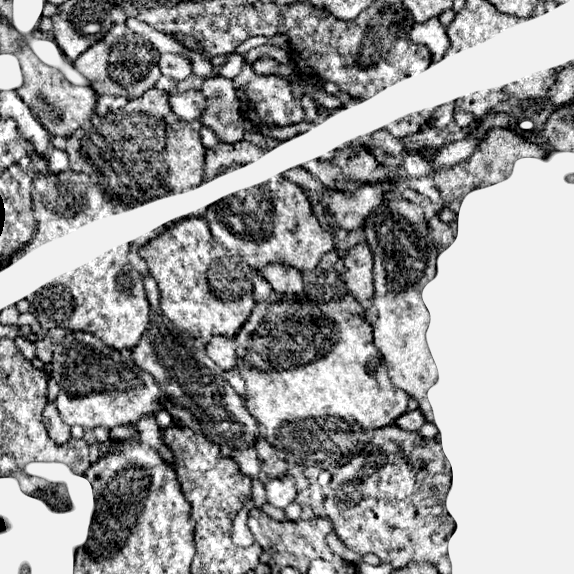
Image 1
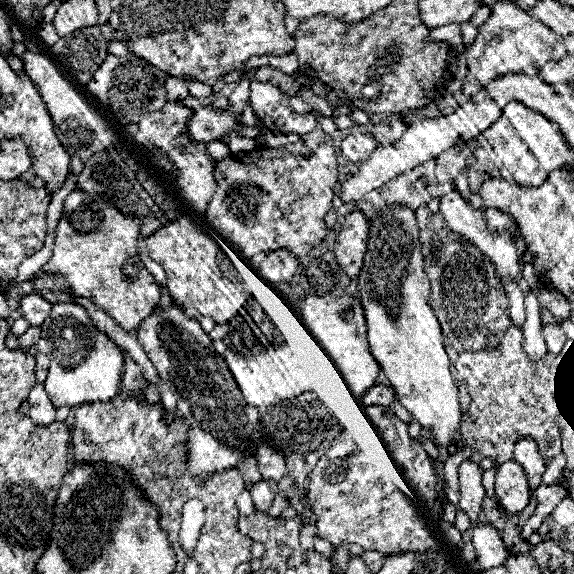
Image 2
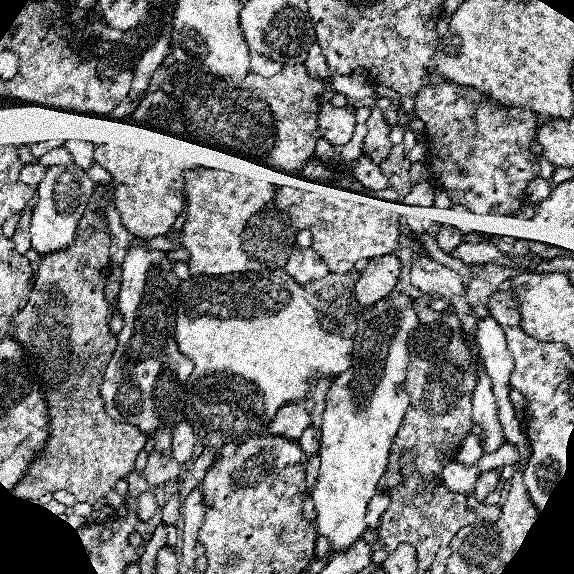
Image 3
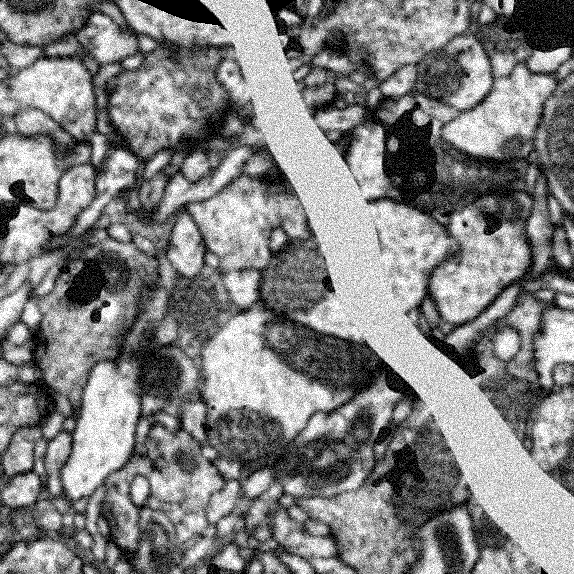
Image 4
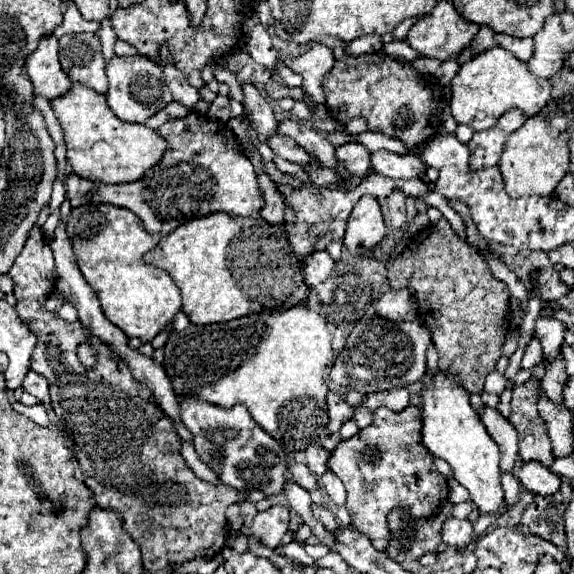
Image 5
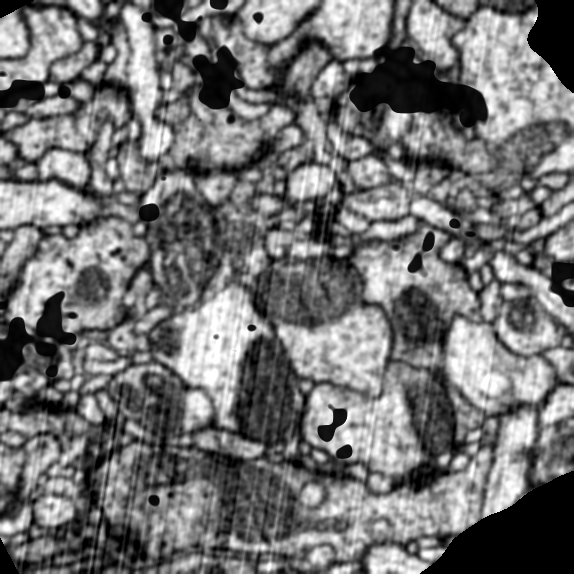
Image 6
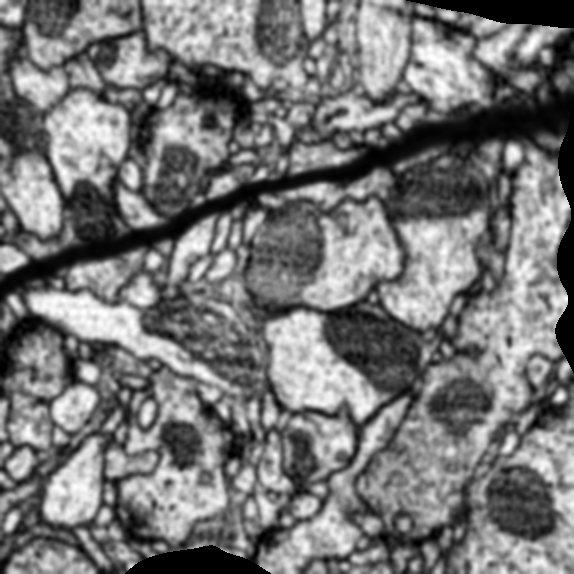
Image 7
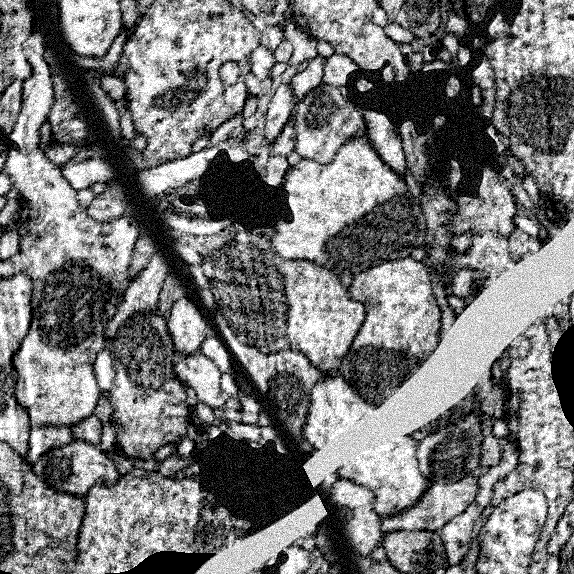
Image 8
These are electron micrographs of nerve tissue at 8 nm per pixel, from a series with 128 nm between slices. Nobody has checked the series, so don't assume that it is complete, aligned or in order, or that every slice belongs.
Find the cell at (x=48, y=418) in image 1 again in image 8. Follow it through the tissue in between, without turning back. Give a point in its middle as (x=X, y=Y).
(x=525, y=247)

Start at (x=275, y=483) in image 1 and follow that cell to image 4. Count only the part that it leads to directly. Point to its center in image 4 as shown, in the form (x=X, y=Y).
(x=290, y=535)

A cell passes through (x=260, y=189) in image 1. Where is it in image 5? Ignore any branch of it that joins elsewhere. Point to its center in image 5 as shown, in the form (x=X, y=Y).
(x=320, y=213)

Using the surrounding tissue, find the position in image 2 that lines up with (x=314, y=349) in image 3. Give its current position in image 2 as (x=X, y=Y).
(x=344, y=334)

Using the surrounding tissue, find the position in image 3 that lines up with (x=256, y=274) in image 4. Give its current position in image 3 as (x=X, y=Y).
(x=310, y=259)

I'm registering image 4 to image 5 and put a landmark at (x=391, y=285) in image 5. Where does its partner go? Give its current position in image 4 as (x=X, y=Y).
(x=156, y=301)

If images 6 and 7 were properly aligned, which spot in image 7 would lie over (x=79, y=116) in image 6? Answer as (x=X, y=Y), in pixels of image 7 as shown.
(x=33, y=375)

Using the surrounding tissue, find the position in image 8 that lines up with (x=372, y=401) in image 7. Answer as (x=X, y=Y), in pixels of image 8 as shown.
(x=381, y=184)

